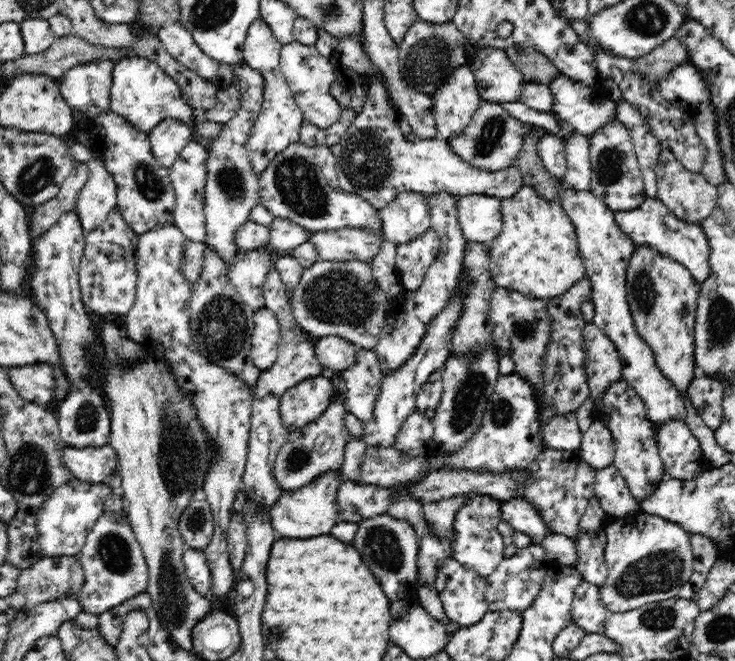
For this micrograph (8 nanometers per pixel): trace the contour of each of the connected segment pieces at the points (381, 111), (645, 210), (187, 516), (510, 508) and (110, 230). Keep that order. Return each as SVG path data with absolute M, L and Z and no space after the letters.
M380 75L368 77L369 89L364 106L354 117L346 134L343 134L336 144L329 146L336 157L336 184L342 188L342 191L358 194L360 198L366 199L370 206L374 206L374 209L380 212L392 204L398 194L407 191L423 193L426 196L448 193L459 198L470 194L486 194L502 200L512 198L523 186L523 176L514 164L504 170L490 172L466 163L463 158L450 149L450 145L445 139L418 138L413 133L409 122L400 114L396 106L390 103L389 92L386 85L382 83L382 77Z
M647 198L635 210L614 212L614 221L638 246L648 246L660 255L686 267L700 284L710 276L710 248L702 228L696 223L679 220L658 198Z
M203 496L195 497L187 509L181 514L180 520L178 520L178 531L182 535L182 539L187 548L203 550L208 546L210 540L212 540L212 533L214 532L215 522L213 515L211 514L211 508L208 501Z
M520 497L501 503L501 518L512 525L515 531L528 534L536 545L540 545L544 538L552 534L538 509Z
M112 210L105 222L85 234L86 250L78 269L79 287L85 308L95 317L107 314L125 316L134 304L137 288L137 250L139 234L134 233L120 212Z

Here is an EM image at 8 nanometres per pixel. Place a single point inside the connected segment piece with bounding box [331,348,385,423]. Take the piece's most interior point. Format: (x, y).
(359, 385)

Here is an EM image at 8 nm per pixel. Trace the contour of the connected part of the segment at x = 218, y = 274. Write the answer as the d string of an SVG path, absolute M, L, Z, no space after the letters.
M206 245L204 267L196 282L191 284L190 329L193 343L204 357L234 374L252 387L262 372L252 362L251 338L254 334L255 309L248 306L230 279L226 278L227 264L218 253Z

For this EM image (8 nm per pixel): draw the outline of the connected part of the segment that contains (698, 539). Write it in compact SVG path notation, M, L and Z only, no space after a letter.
M690 533L690 544L694 555L694 570L690 580L686 581L686 584L680 588L678 597L694 599L700 588L704 586L708 572L718 559L717 549L712 542L711 538L702 534Z

